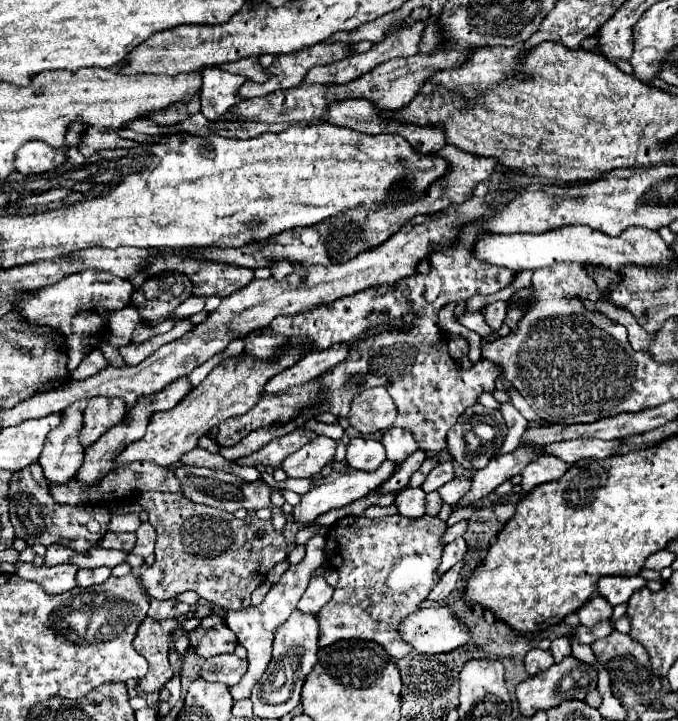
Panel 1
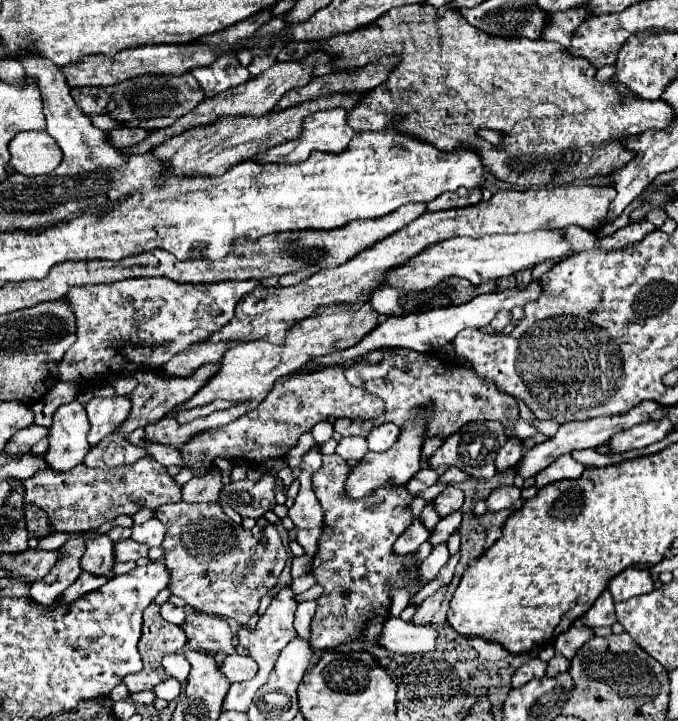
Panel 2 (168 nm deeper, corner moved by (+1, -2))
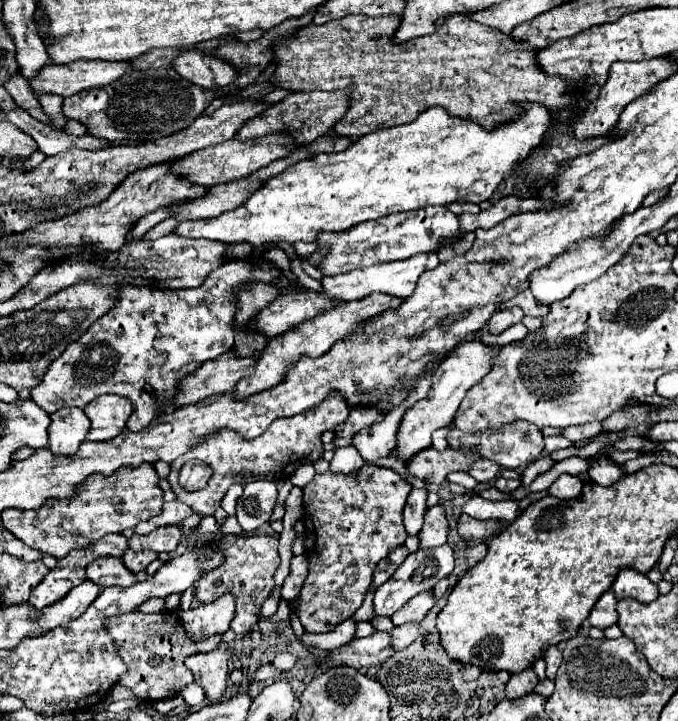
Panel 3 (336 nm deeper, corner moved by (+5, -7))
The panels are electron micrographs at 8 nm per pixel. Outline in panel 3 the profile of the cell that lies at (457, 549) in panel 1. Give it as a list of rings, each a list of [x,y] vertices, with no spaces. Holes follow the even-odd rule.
[[[433,590],[431,592],[423,592],[419,596],[413,596],[403,608],[399,608],[399,612],[395,612],[395,616],[391,616],[393,624],[405,624],[405,622],[421,622],[423,616],[435,606],[435,598],[433,598]]]

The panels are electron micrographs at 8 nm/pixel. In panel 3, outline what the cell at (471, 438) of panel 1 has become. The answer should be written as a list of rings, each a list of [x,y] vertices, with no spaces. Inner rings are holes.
[[[449,446],[443,452],[437,452],[435,448],[427,448],[419,452],[419,456],[413,456],[407,462],[407,468],[413,476],[425,482],[439,484],[445,480],[449,472],[455,472],[455,470],[467,472],[471,464],[477,460],[481,460],[481,456],[475,456],[475,452],[459,452]]]

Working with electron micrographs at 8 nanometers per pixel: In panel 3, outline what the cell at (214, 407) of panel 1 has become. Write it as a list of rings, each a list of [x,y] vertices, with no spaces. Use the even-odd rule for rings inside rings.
[[[371,294],[363,300],[355,300],[351,304],[339,304],[331,308],[331,312],[325,312],[323,316],[317,316],[310,321],[300,324],[296,329],[290,330],[275,340],[269,340],[267,348],[259,356],[259,364],[255,364],[255,372],[251,376],[245,376],[239,380],[239,384],[233,388],[235,400],[243,400],[247,396],[253,396],[255,392],[263,392],[267,388],[275,388],[275,384],[281,384],[285,378],[285,370],[293,367],[300,357],[306,355],[317,358],[325,354],[337,340],[347,338],[353,330],[359,330],[361,324],[389,308],[397,308],[401,304],[399,298],[387,296],[387,294]]]

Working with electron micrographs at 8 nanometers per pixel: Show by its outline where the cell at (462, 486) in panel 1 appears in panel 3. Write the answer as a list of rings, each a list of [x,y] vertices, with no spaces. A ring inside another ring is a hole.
[[[437,504],[427,510],[425,522],[421,528],[421,548],[435,548],[447,542],[447,516],[445,516],[445,506]]]

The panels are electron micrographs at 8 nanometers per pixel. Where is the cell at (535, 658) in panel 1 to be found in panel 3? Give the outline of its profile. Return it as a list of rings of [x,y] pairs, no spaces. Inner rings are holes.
[[[527,668],[527,670],[519,672],[519,674],[511,674],[511,678],[507,682],[507,688],[505,688],[507,698],[513,700],[513,698],[521,698],[521,696],[533,692],[537,682],[539,682],[539,678],[533,672],[533,668]]]

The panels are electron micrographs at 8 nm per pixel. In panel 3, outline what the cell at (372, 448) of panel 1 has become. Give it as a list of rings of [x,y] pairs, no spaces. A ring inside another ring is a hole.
[[[345,446],[335,450],[335,456],[331,460],[331,472],[351,474],[351,472],[357,472],[363,464],[365,460],[359,456],[359,452],[353,446]]]

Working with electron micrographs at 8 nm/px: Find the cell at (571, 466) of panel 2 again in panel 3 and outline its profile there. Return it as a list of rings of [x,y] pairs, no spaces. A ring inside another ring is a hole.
[[[561,474],[551,486],[549,486],[549,494],[551,496],[557,496],[561,500],[571,500],[571,498],[577,498],[581,494],[581,478],[577,476],[571,476],[571,474]]]

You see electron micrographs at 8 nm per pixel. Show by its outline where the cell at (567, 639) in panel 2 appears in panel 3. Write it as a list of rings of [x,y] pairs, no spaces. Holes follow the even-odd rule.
[[[549,646],[545,652],[545,662],[547,662],[547,678],[555,678],[555,672],[559,664],[563,662],[563,652],[559,646]]]

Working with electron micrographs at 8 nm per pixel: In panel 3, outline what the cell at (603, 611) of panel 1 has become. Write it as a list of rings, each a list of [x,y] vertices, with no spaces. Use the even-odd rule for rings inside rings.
[[[607,590],[595,604],[595,608],[591,610],[591,616],[587,618],[591,626],[595,628],[601,628],[605,630],[607,626],[615,624],[617,622],[617,610],[615,610],[615,604],[617,604],[617,598],[611,590]]]

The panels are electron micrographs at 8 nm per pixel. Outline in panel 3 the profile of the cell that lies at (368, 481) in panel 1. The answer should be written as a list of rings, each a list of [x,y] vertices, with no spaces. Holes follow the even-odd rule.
[[[479,340],[461,342],[455,348],[455,352],[451,352],[447,356],[447,360],[443,360],[439,364],[439,368],[435,370],[433,386],[431,386],[427,398],[417,402],[415,406],[411,406],[403,414],[403,420],[401,420],[401,426],[399,426],[399,432],[397,432],[397,446],[393,448],[389,458],[395,458],[399,462],[407,462],[407,460],[411,460],[411,456],[417,456],[423,448],[429,448],[431,446],[431,434],[453,422],[453,416],[455,416],[461,400],[465,398],[467,390],[473,384],[477,384],[489,372],[493,354],[495,354],[495,346],[487,346]]]

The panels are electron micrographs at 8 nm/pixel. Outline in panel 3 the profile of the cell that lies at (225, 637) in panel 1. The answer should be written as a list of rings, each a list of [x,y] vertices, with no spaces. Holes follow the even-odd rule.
[[[231,594],[221,596],[211,604],[201,604],[187,612],[181,612],[181,624],[189,640],[205,640],[229,630],[229,622],[235,612],[235,600]]]

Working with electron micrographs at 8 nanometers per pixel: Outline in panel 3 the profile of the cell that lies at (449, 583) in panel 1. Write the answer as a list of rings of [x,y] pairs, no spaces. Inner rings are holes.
[[[401,624],[395,626],[391,632],[391,646],[395,650],[407,648],[419,636],[419,624]]]

